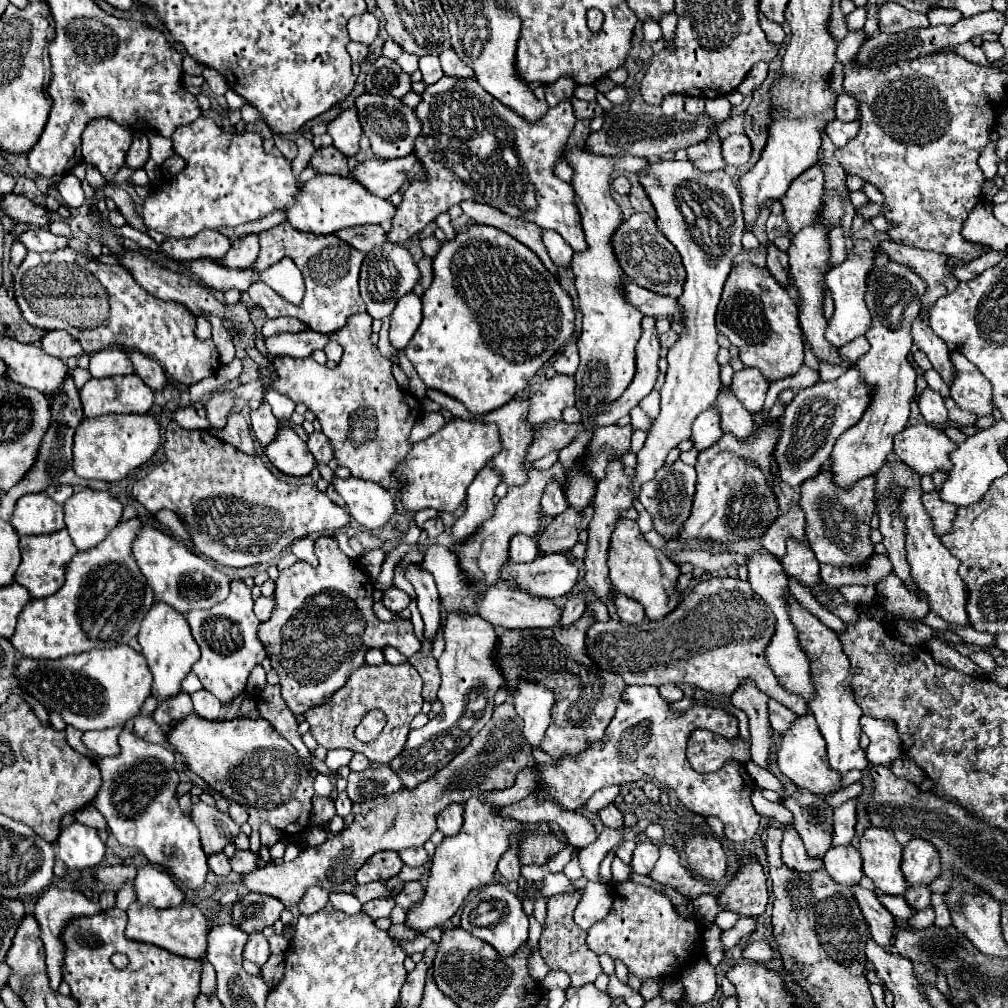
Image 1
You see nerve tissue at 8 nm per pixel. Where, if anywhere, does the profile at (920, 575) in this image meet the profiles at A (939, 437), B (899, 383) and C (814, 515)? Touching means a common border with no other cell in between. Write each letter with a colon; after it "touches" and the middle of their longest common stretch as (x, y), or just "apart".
A: touches (907, 465)
B: touches (883, 465)
C: touches (875, 485)

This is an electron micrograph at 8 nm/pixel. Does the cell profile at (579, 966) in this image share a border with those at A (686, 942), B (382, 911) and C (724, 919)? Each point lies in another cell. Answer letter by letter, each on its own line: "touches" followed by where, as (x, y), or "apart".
A: touches (587, 945)
B: apart
C: apart

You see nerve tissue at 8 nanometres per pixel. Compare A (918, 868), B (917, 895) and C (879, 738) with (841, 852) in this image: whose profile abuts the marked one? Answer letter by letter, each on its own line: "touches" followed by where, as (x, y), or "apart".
A: apart
B: apart
C: apart

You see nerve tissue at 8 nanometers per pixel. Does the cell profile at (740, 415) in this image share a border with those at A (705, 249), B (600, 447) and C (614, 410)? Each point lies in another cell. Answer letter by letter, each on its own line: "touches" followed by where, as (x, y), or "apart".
A: touches (716, 397)
B: apart
C: apart

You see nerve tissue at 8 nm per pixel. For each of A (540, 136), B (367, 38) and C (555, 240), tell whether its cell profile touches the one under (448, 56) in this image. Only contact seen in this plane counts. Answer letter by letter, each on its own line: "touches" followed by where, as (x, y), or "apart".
A: touches (459, 77)
B: apart
C: apart

